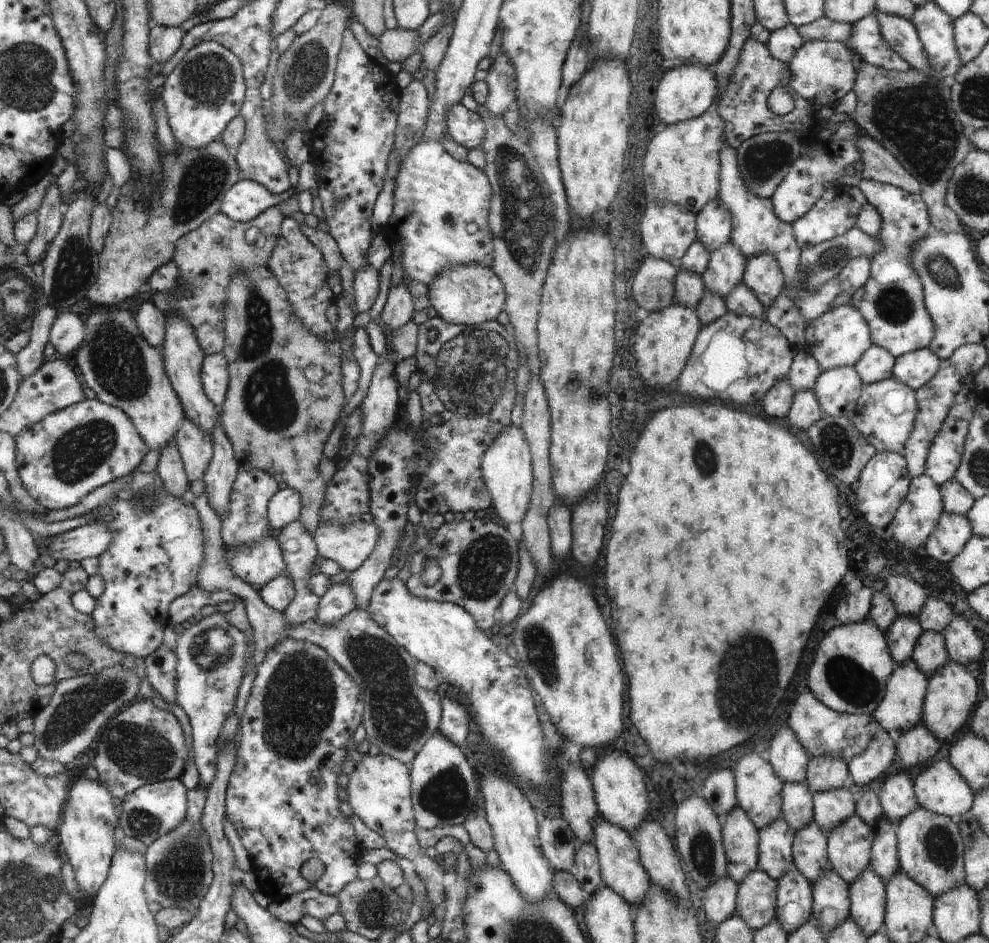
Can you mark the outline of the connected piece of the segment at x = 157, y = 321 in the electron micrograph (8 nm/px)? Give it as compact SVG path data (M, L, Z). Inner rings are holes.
M151 302L141 304L135 322L142 334L142 338L152 346L152 348L162 349L166 330L166 320L164 314Z

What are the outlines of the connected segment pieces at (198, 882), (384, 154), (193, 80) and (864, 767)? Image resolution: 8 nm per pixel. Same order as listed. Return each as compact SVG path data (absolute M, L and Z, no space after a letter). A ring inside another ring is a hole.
M184 819L180 826L156 838L144 854L144 860L148 864L144 892L149 903L156 902L163 909L181 907L188 912L198 910L213 882L213 856L201 820L192 824Z
M347 28L343 33L337 57L334 81L323 102L324 116L318 126L309 133L306 142L309 142L308 147L311 149L310 162L316 167L318 188L314 193L322 202L325 222L330 228L328 234L338 244L344 262L355 273L366 266L368 249L373 243L370 217L378 194L382 192L388 156L393 150L400 96L401 88L396 82L396 76L386 66L367 56L352 30Z
M213 41L202 42L199 46L188 50L170 72L161 89L160 98L164 101L168 123L176 143L188 150L200 150L200 148L212 144L214 140L220 139L226 126L236 116L239 116L240 108L244 103L245 91L242 64L230 50Z
M878 730L868 740L866 750L847 762L848 772L856 785L868 786L873 780L888 772L898 752L895 742L892 734L886 730Z

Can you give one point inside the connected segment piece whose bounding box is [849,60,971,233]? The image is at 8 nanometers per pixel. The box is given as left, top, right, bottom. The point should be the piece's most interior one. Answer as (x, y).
(909, 114)

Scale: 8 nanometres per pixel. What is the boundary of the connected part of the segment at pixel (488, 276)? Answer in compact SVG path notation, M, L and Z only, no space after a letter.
M460 264L446 268L428 284L428 300L437 317L454 325L480 325L496 321L500 312L505 310L506 292L498 276L491 268L480 264Z

